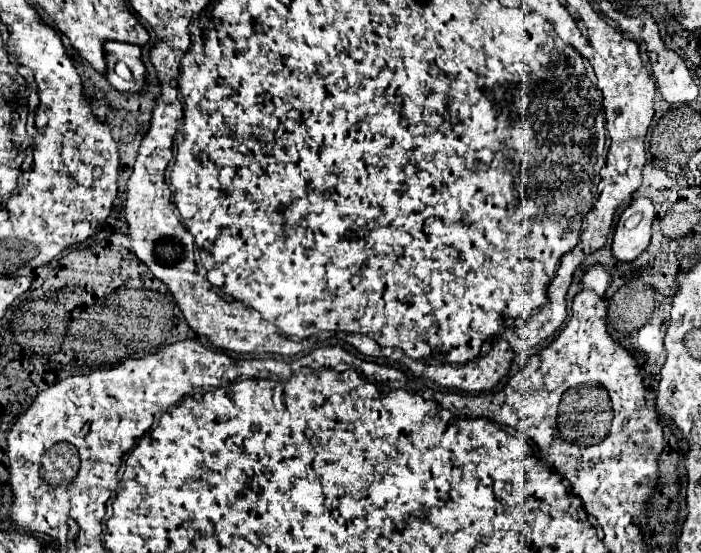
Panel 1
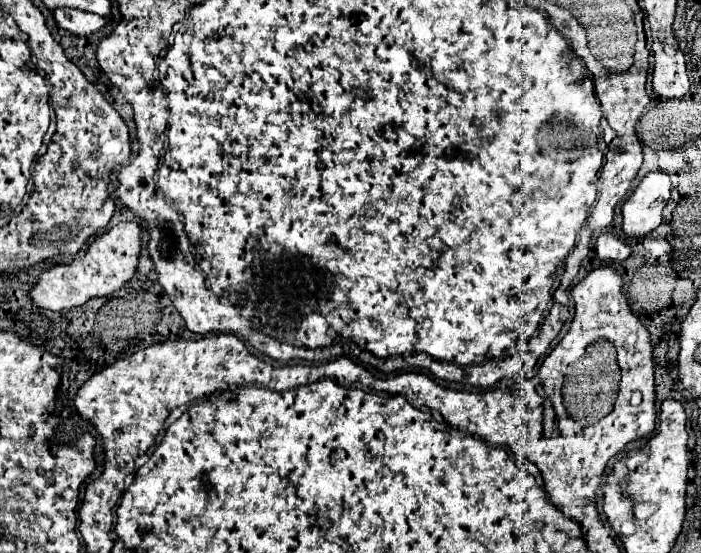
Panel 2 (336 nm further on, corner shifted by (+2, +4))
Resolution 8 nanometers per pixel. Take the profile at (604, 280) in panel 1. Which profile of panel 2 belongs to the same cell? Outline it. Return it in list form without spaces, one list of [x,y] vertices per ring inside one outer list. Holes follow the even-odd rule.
[[[604,232],[596,240],[596,254],[606,264],[622,262],[622,260],[626,260],[630,256],[630,252],[632,252],[630,246],[626,244],[626,240],[620,234]]]

